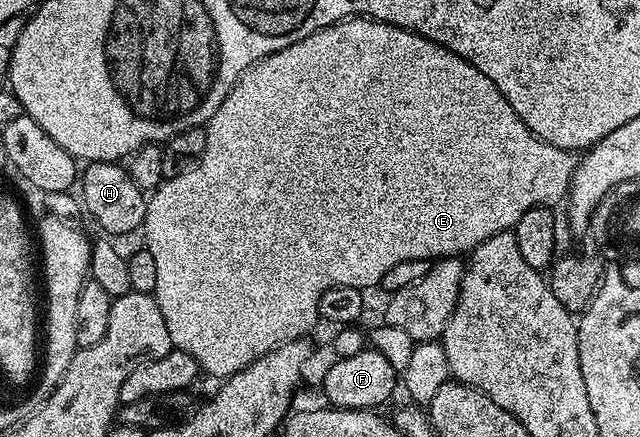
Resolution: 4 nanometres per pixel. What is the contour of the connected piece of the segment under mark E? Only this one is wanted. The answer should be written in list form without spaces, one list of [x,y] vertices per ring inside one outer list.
[[[368,17],[340,19],[338,23],[333,23],[329,27],[324,27],[307,37],[303,37],[303,41],[295,41],[295,45],[287,45],[287,49],[279,49],[267,56],[266,59],[260,59],[258,63],[254,63],[252,67],[247,68],[242,73],[239,81],[231,89],[231,93],[227,93],[227,97],[219,105],[219,109],[215,109],[215,113],[209,116],[204,128],[205,148],[201,156],[198,157],[197,163],[191,165],[191,169],[179,173],[179,177],[165,178],[154,191],[148,192],[145,200],[147,213],[143,224],[143,232],[145,231],[143,247],[144,250],[151,253],[151,257],[155,260],[155,289],[152,296],[156,299],[159,309],[163,313],[163,321],[167,321],[167,333],[171,333],[174,348],[183,353],[191,353],[191,357],[195,357],[198,368],[204,374],[206,371],[207,374],[214,375],[217,381],[224,381],[229,376],[239,373],[247,365],[251,365],[251,361],[263,357],[279,345],[289,343],[292,339],[308,336],[310,334],[308,331],[316,323],[319,323],[317,313],[319,297],[323,297],[323,293],[327,293],[327,289],[335,289],[335,285],[351,285],[362,289],[376,288],[387,269],[399,265],[399,261],[415,261],[416,259],[436,261],[449,256],[464,256],[483,241],[487,241],[487,237],[495,237],[495,233],[512,229],[519,221],[519,217],[523,217],[523,213],[527,213],[527,209],[553,207],[557,205],[560,199],[562,202],[568,194],[578,160],[578,156],[574,152],[559,149],[555,145],[543,141],[535,133],[531,133],[527,129],[527,125],[523,125],[519,113],[515,113],[515,109],[511,109],[511,105],[507,105],[507,97],[503,97],[503,93],[499,93],[499,89],[495,89],[495,81],[490,81],[485,74],[479,73],[479,69],[475,69],[475,65],[471,65],[463,57],[451,53],[451,49],[447,49],[438,43],[432,43],[427,37],[416,35],[413,31],[396,27],[390,23],[381,23],[377,19]]]

